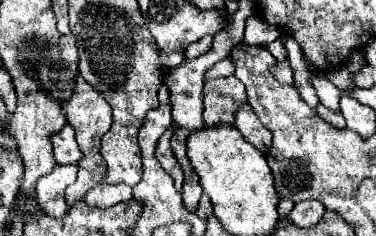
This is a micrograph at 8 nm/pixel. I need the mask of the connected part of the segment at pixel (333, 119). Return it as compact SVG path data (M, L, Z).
M317 105L319 109L315 109L315 113L319 113L319 117L323 117L323 121L327 121L329 125L335 125L335 129L343 129L345 127L345 121L343 121L343 115L341 113L331 113L331 109L323 107L323 105Z

